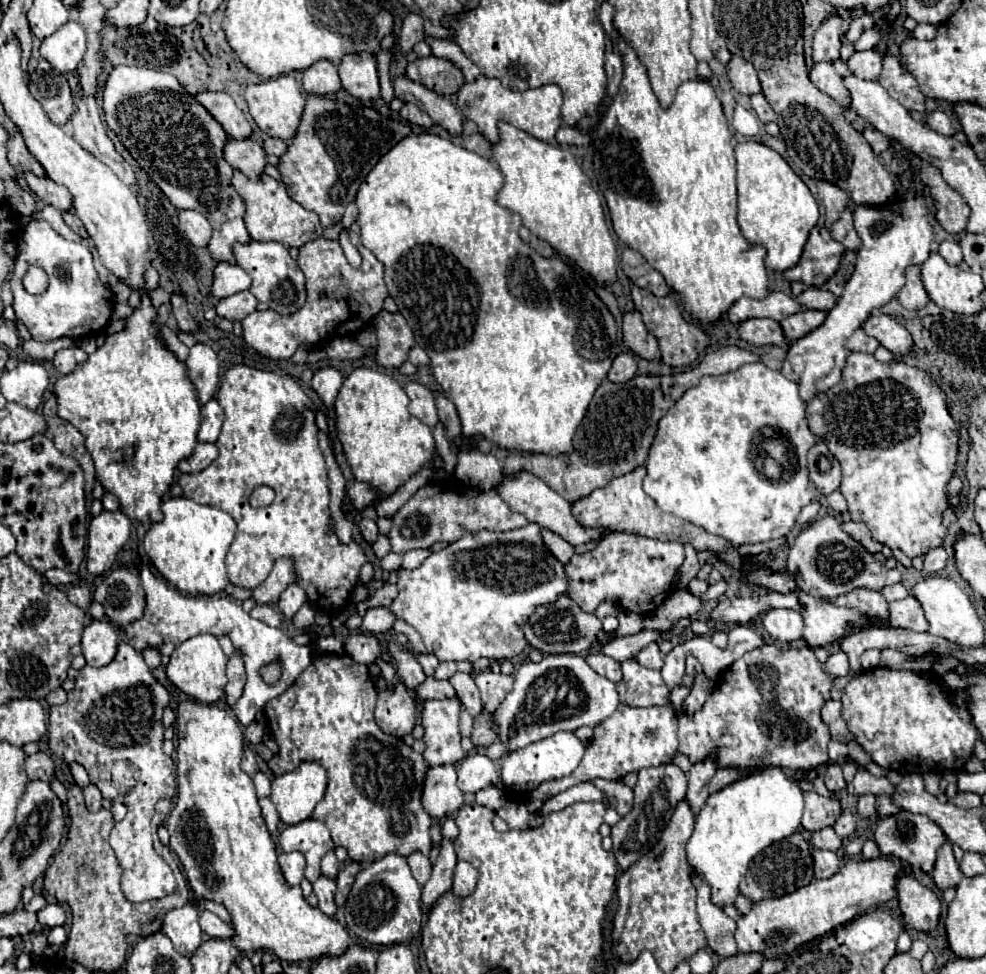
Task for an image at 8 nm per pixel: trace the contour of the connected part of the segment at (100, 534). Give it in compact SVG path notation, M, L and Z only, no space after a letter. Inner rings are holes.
M104 510L100 516L92 518L88 528L88 560L86 568L90 574L104 574L112 568L116 552L124 546L130 536L130 518L116 510Z

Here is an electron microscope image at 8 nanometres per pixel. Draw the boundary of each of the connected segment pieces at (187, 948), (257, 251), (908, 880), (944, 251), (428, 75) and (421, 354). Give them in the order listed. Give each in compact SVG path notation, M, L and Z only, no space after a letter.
M186 904L182 908L174 908L164 916L162 932L172 940L174 948L190 958L194 950L202 942L202 930L198 924L198 912L194 904Z
M248 242L248 244L236 244L234 254L238 260L238 266L248 272L252 278L250 292L264 304L268 304L270 310L278 314L294 314L306 304L306 286L304 286L304 274L298 268L296 260L288 254L288 250L278 242Z
M900 876L896 880L896 894L904 922L920 932L934 932L940 920L938 896L922 886L914 876Z
M946 240L938 246L938 254L950 264L950 266L958 266L962 262L962 248L956 240Z
M436 56L418 58L408 64L406 76L430 90L436 90L436 94L440 96L452 96L464 84L462 72L450 60L442 60Z
M414 346L412 350L410 350L410 358L408 358L414 366L426 366L426 364L430 364L430 358L428 358L428 354L420 348L420 346Z

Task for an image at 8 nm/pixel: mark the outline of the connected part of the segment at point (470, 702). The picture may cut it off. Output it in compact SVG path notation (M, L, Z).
M456 672L452 678L450 678L450 684L456 688L456 694L458 698L462 700L464 708L468 710L468 714L472 718L480 716L482 710L484 710L484 704L480 700L480 692L472 680L470 674L464 674L464 672Z

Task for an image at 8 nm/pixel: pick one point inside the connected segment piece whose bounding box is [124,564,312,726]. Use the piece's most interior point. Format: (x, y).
(171, 617)

